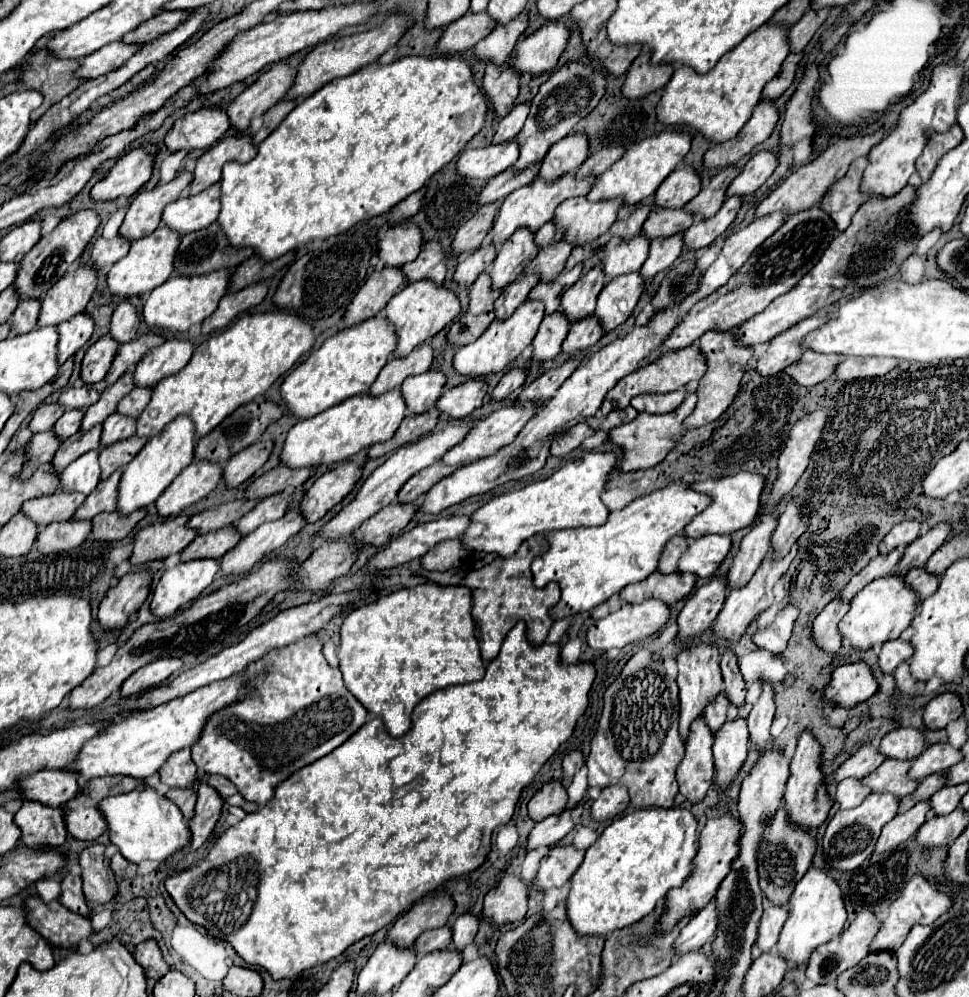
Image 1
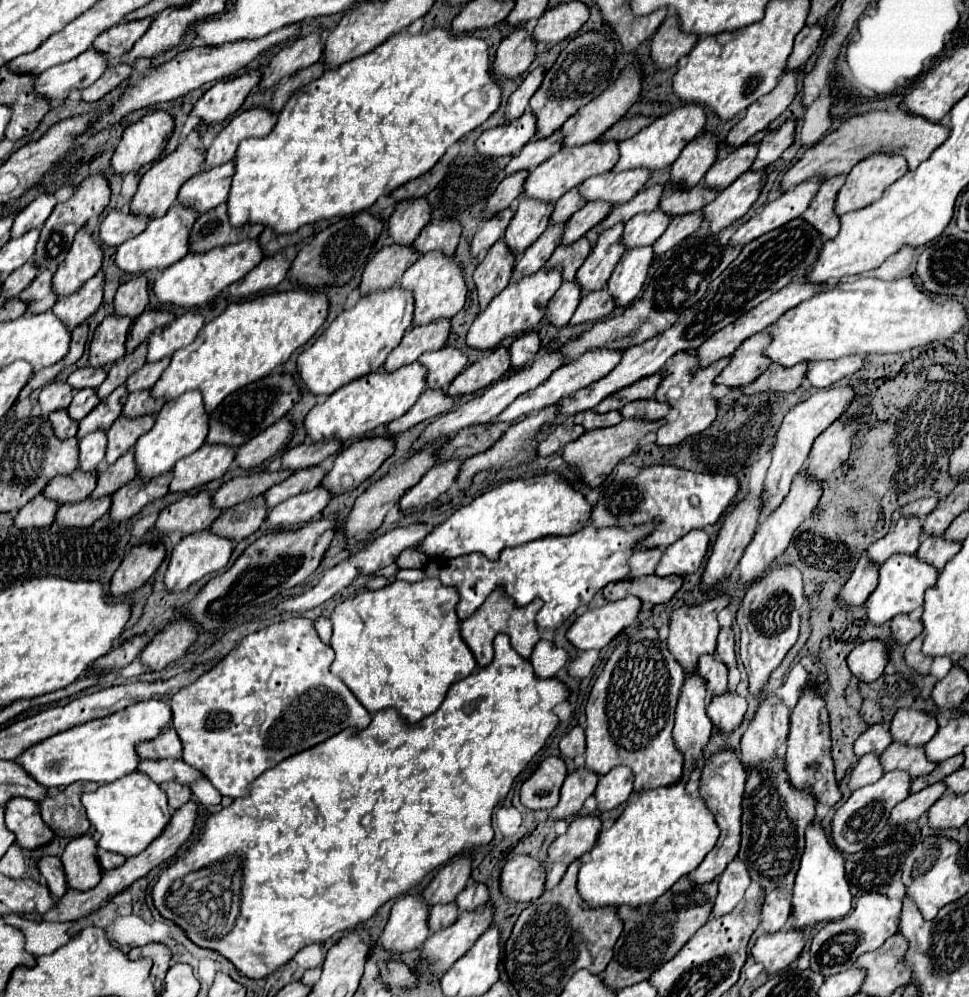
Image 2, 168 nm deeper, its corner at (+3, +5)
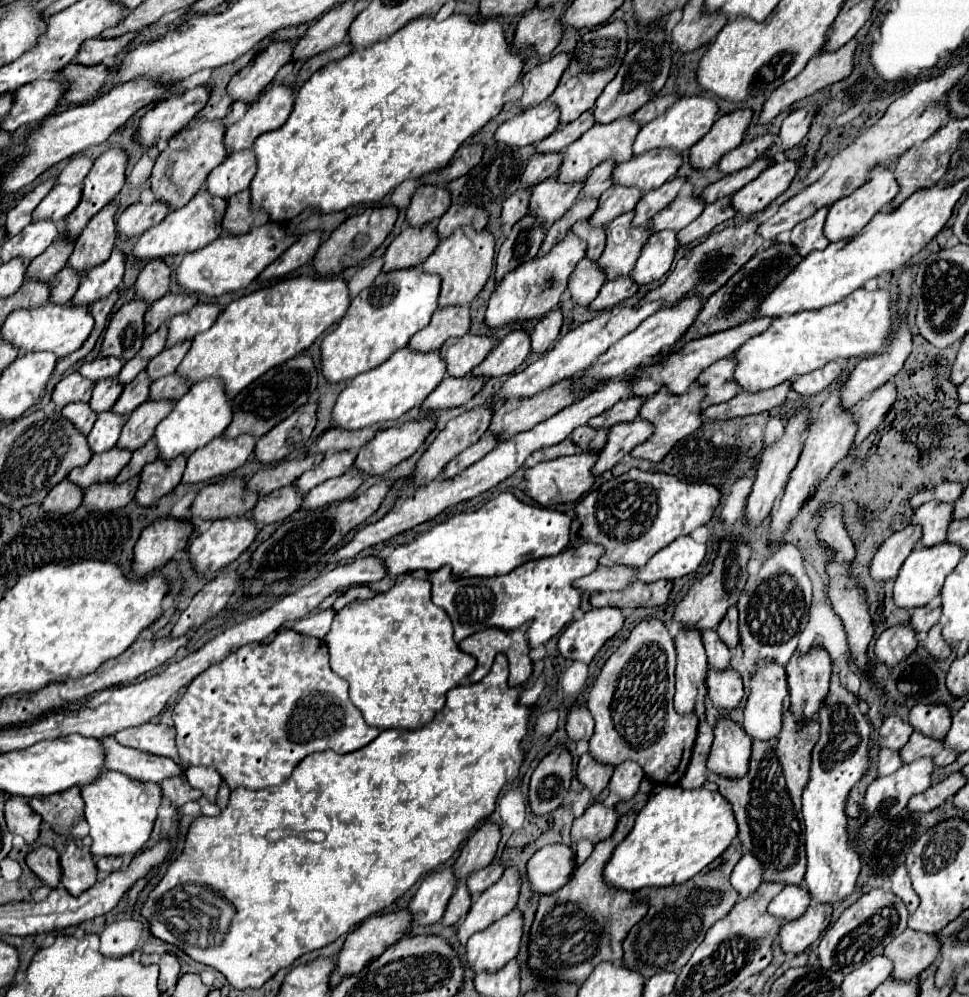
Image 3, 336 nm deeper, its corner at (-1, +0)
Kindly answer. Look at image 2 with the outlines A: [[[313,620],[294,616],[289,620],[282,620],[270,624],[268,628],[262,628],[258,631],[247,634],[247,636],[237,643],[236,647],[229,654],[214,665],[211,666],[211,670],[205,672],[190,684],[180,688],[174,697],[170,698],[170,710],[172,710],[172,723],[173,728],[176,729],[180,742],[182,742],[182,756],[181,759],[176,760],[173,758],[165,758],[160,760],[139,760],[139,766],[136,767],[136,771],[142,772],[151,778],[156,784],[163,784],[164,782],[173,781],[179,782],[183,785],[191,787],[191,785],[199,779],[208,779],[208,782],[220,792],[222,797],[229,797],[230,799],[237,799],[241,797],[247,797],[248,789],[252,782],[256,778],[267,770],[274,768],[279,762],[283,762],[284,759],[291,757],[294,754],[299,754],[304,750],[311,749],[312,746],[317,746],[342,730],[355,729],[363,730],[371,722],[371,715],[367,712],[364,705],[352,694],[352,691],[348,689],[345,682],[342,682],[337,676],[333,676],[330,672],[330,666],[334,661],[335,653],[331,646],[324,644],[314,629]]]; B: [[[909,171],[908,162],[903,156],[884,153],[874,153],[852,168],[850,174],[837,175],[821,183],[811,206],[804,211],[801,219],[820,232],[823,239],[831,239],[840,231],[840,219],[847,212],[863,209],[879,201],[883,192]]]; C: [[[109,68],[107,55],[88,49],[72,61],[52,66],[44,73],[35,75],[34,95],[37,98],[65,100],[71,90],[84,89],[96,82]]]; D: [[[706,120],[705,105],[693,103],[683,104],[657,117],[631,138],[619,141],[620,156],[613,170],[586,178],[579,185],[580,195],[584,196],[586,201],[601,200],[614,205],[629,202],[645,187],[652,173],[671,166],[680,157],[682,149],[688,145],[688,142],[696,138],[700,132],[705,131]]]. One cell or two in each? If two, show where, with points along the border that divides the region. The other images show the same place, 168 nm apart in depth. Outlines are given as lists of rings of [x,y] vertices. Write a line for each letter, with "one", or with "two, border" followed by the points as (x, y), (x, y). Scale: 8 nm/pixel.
A: two, border (180, 759), (197, 769), (204, 777)
B: two, border (846, 177), (837, 191), (833, 205), (833, 211), (839, 216)
C: one
D: two, border (612, 170), (618, 172), (630, 168), (646, 168), (651, 173)

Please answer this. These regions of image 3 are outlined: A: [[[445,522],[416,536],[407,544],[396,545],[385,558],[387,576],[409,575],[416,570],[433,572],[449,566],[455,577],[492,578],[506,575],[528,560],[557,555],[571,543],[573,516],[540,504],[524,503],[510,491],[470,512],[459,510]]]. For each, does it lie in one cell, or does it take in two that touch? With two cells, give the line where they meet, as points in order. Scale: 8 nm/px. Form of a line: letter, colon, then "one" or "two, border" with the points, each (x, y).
A: one

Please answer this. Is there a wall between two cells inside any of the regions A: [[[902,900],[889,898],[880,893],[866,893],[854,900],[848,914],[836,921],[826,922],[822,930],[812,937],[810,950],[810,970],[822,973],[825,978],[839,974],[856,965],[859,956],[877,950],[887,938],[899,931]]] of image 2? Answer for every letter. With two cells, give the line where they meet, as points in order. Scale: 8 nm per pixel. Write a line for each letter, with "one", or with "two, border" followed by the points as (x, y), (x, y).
A: one

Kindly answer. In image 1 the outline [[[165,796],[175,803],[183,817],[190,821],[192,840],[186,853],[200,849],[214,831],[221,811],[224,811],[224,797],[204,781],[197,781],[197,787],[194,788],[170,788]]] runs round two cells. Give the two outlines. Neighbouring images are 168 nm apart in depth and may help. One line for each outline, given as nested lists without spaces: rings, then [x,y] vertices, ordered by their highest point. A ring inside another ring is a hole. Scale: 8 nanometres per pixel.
[[[197,781],[197,801],[195,816],[190,820],[189,830],[192,834],[191,845],[186,853],[194,852],[207,842],[217,824],[224,807],[224,797],[204,781]]]
[[[197,787],[194,788],[170,788],[165,793],[167,799],[175,803],[183,813],[183,817],[190,821],[195,816],[195,806],[197,801]]]

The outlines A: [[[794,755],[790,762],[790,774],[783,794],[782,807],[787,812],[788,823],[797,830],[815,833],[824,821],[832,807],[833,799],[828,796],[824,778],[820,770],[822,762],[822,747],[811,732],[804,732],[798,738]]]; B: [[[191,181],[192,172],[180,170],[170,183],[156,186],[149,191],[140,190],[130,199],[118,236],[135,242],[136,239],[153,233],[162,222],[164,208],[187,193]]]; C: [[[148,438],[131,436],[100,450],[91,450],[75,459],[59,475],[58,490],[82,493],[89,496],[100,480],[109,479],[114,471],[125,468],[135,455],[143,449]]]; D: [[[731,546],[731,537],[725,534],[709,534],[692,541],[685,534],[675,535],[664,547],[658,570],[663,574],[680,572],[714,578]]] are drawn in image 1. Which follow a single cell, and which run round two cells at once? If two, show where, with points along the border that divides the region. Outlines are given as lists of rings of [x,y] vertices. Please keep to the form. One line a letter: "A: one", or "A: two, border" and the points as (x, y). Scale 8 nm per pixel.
A: one
B: one
C: two, border (99, 450), (97, 462), (100, 479)
D: two, border (691, 541), (680, 556), (676, 567), (677, 571)

